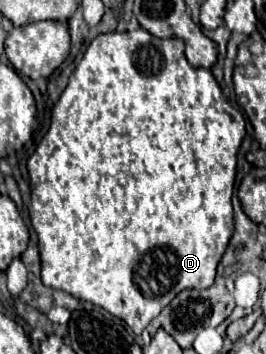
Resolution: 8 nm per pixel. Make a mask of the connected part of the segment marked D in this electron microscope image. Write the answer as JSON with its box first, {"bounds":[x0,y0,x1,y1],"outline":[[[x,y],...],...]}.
{"bounds":[28,29,246,335],"outline":[[[136,29],[136,31],[124,31],[124,33],[102,33],[98,35],[90,47],[86,49],[82,61],[78,63],[78,67],[74,69],[74,73],[70,75],[70,81],[68,81],[68,87],[62,91],[58,103],[54,105],[52,109],[52,121],[50,121],[50,129],[48,133],[44,135],[44,139],[40,141],[40,145],[36,147],[34,155],[28,159],[28,175],[30,175],[30,189],[32,189],[32,203],[30,203],[30,221],[32,221],[32,227],[36,229],[38,239],[38,247],[40,247],[40,263],[42,263],[42,283],[46,287],[54,287],[54,289],[62,289],[82,301],[88,301],[88,303],[94,303],[102,309],[106,309],[108,313],[112,313],[114,317],[122,319],[136,335],[140,335],[148,323],[160,315],[160,311],[184,289],[208,289],[212,283],[214,283],[214,273],[216,273],[216,265],[220,261],[220,257],[224,255],[226,247],[228,247],[228,241],[232,237],[232,231],[234,231],[234,211],[232,211],[232,193],[234,193],[234,175],[236,175],[236,155],[238,155],[238,149],[240,149],[240,143],[244,139],[244,133],[246,133],[246,119],[244,115],[234,109],[226,97],[222,95],[220,91],[220,85],[216,83],[214,75],[208,71],[208,69],[194,69],[186,57],[184,57],[184,41],[182,39],[160,39],[160,37],[154,37],[150,35],[146,29]]]}

